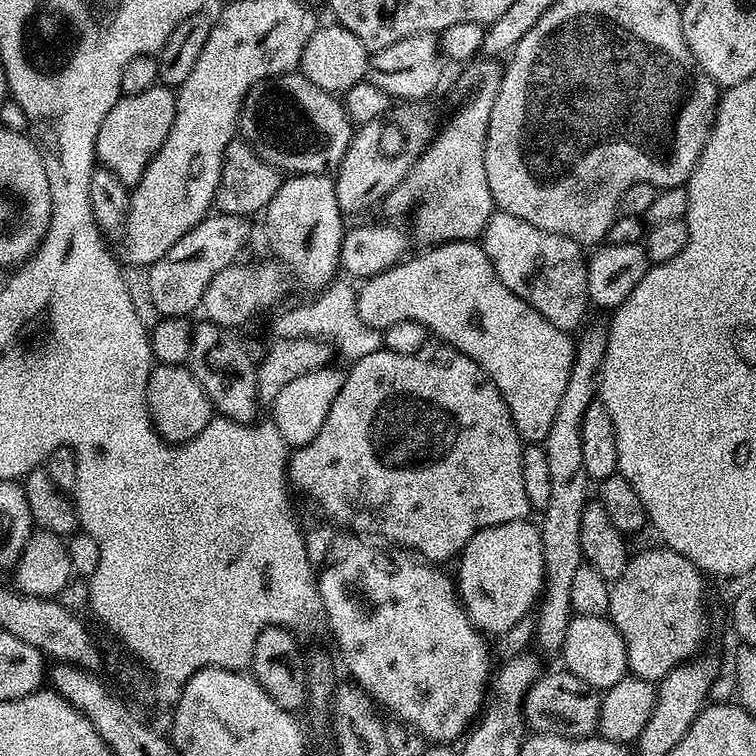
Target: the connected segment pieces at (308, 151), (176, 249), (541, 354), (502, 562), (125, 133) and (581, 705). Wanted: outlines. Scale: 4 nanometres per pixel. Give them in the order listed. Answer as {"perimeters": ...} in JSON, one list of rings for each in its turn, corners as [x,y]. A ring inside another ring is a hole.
{"perimeters":[[[[289,74],[287,76],[275,76],[269,80],[263,80],[255,84],[246,94],[246,98],[240,103],[240,119],[238,121],[239,135],[245,142],[251,146],[256,153],[262,157],[268,164],[273,164],[279,168],[284,174],[299,174],[305,176],[306,174],[328,174],[333,170],[339,168],[342,158],[346,154],[346,150],[352,141],[352,133],[354,125],[352,119],[344,112],[343,103],[333,93],[322,90],[318,86],[314,86],[314,82],[310,82],[305,76],[299,74]]],[[[209,214],[194,226],[194,230],[182,234],[182,238],[178,238],[178,242],[174,242],[174,246],[147,269],[148,296],[161,317],[188,318],[193,315],[192,311],[200,308],[206,286],[210,286],[214,274],[241,259],[240,251],[248,240],[248,224],[249,221],[242,216]]],[[[455,240],[449,244],[428,246],[420,250],[417,256],[411,256],[409,255],[401,260],[399,264],[392,268],[387,268],[378,274],[367,277],[361,283],[364,285],[359,285],[356,293],[358,318],[362,318],[362,322],[366,322],[366,326],[381,330],[392,328],[395,324],[421,324],[422,327],[429,328],[440,339],[440,342],[443,342],[449,348],[456,348],[474,362],[478,362],[478,366],[482,366],[482,370],[491,378],[494,386],[498,386],[498,390],[510,410],[510,418],[518,430],[521,441],[542,442],[546,438],[546,434],[550,434],[550,425],[554,422],[554,413],[558,410],[558,402],[562,402],[562,394],[566,394],[566,382],[570,382],[570,370],[572,369],[572,363],[576,361],[576,345],[573,337],[569,333],[558,330],[558,326],[554,326],[554,322],[546,322],[546,318],[542,318],[542,314],[538,314],[538,310],[534,310],[534,306],[522,302],[522,298],[518,298],[518,294],[514,294],[514,290],[510,290],[510,286],[506,286],[506,282],[502,282],[502,278],[498,278],[490,258],[486,258],[483,247],[477,241]]],[[[531,519],[502,522],[498,526],[490,526],[478,530],[474,538],[464,547],[458,557],[460,569],[454,572],[454,583],[460,602],[463,604],[472,623],[485,634],[508,632],[518,618],[537,607],[544,591],[544,551],[540,529]]],[[[157,86],[142,94],[121,95],[120,101],[106,114],[96,139],[96,158],[99,167],[110,170],[122,183],[135,186],[146,166],[162,150],[170,126],[174,126],[176,93],[171,87]]],[[[559,670],[541,675],[524,699],[524,719],[533,733],[553,732],[574,737],[591,736],[600,727],[601,693],[573,672]]]]}

